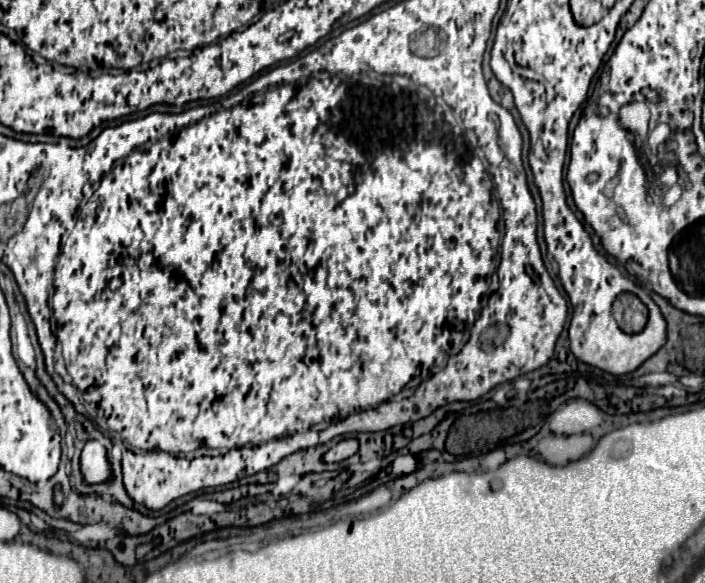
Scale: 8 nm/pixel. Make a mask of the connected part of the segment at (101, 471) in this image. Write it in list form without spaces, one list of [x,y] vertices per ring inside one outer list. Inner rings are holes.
[[[92,440],[92,452],[88,450],[82,450],[82,456],[80,456],[80,472],[82,472],[82,478],[88,486],[94,486],[94,484],[104,484],[110,480],[112,476],[112,466],[108,462],[108,456],[106,456],[106,448]]]

